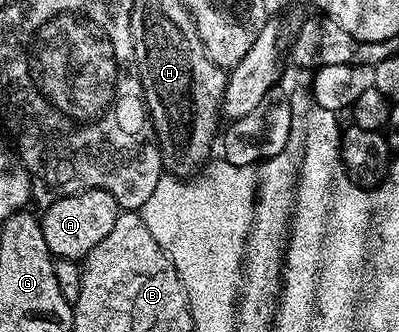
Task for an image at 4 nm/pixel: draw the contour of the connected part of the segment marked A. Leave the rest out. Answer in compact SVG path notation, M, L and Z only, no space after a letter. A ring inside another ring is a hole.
M88 189L82 193L73 193L70 197L58 197L44 206L39 220L43 239L50 254L57 259L83 259L93 250L99 239L104 239L107 231L115 227L119 210L115 199L102 189Z

